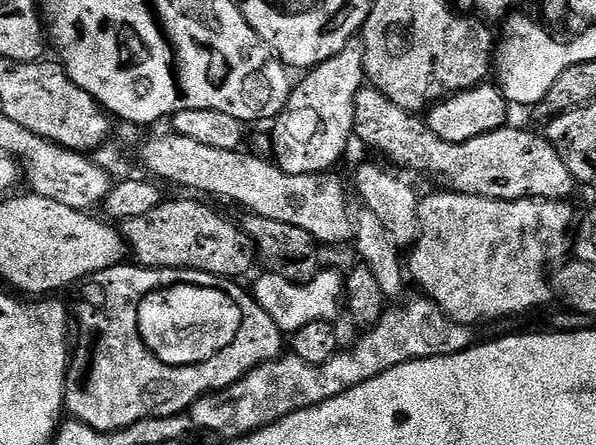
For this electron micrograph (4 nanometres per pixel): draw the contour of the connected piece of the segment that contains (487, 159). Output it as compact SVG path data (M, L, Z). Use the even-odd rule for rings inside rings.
M363 87L355 95L354 103L354 132L353 136L360 139L366 145L371 145L378 153L383 153L386 157L391 157L398 165L403 165L406 169L415 169L418 173L431 173L434 177L439 177L442 181L447 181L449 188L456 193L467 193L468 195L476 195L477 197L487 197L488 199L500 199L501 201L515 201L521 197L539 197L540 199L552 199L553 201L567 200L571 195L570 192L576 188L576 182L572 171L568 171L568 167L564 167L564 161L546 140L545 136L529 133L526 129L510 129L511 127L503 127L496 131L488 131L484 135L476 135L474 139L468 139L462 143L448 143L444 139L440 139L434 132L427 127L425 120L421 116L407 112L406 109L396 107L396 103L392 103L392 99L388 99L379 89L373 87Z

